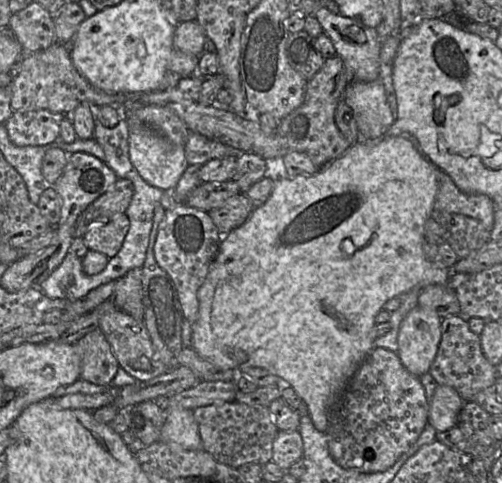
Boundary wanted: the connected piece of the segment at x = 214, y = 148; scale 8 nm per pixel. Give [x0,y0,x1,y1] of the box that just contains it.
[184,131,243,166]

